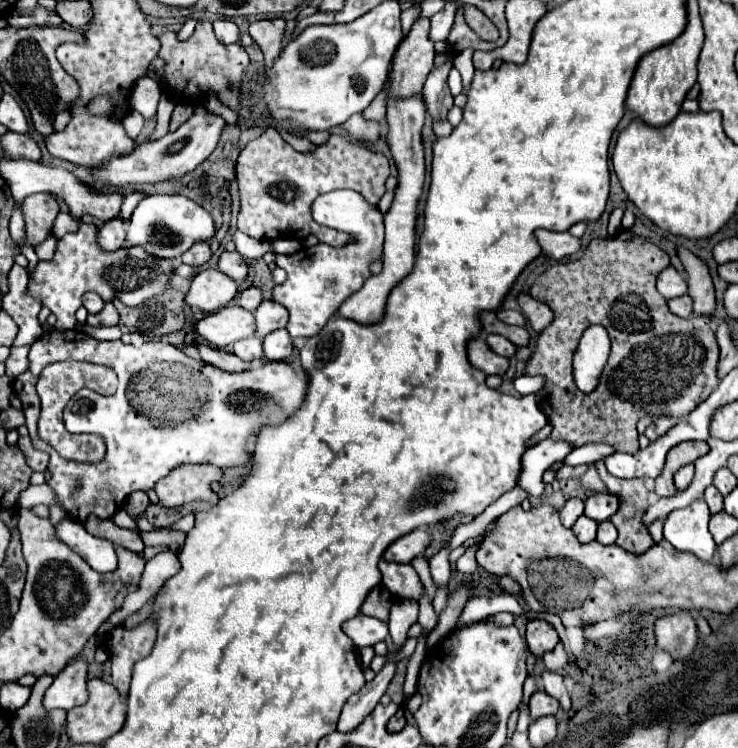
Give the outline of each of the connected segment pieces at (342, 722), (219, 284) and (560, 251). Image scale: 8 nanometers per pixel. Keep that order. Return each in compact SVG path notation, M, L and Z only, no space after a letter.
M388 660L382 666L382 670L376 674L376 678L362 688L362 692L350 696L350 700L344 704L342 714L340 714L340 720L338 720L338 730L340 732L354 730L364 720L364 716L370 710L374 710L374 706L384 696L384 692L388 688L390 680L394 678L394 674L396 674L396 662Z
M202 270L192 278L190 290L186 294L186 304L202 312L214 312L224 308L238 292L234 280L218 270Z
M536 230L534 236L542 248L542 254L546 254L552 260L562 260L564 256L570 256L580 248L580 240L570 236L568 232Z

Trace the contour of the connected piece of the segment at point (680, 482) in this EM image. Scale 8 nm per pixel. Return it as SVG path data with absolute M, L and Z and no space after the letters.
M694 464L682 466L682 468L674 474L674 486L676 486L678 490L686 490L688 484L692 482L692 476L694 476Z

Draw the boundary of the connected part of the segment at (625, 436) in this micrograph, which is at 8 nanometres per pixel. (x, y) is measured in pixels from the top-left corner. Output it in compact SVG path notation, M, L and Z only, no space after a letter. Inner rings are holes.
M628 234L626 238L624 236L612 236L612 238L594 238L588 248L584 250L584 256L576 262L566 262L566 264L556 264L552 268L548 268L544 274L540 274L536 278L536 282L532 284L530 288L530 296L544 302L552 312L554 312L554 320L552 324L548 324L536 338L536 350L534 354L528 358L526 362L526 374L528 376L542 376L544 378L544 386L540 392L536 392L536 400L538 400L538 406L540 410L546 414L548 418L548 424L552 426L552 434L550 438L552 440L562 440L562 442L568 442L572 444L574 448L578 446L584 446L584 444L610 444L614 450L618 452L626 452L626 454L636 454L638 452L638 430L636 430L636 424L642 416L652 416L652 418L660 418L660 416L686 416L690 410L694 410L700 402L704 402L712 390L720 384L720 378L718 378L718 360L720 360L720 348L718 348L718 342L716 342L716 334L714 330L710 328L710 318L706 316L694 316L692 320L690 318L680 318L680 316L674 316L668 306L666 306L666 300L664 296L660 296L660 292L656 290L656 276L662 272L662 268L666 268L670 264L670 258L664 250L660 250L656 244L652 242L646 242L642 240L640 236L634 236L634 234ZM594 324L600 324L608 330L610 334L610 342L612 342L612 348L610 348L610 356L608 356L608 362L600 374L600 380L598 380L598 386L586 394L582 390L578 390L576 382L574 382L574 374L572 374L572 356L574 356L574 350L580 342L580 336L584 334L584 330L588 326L594 326Z

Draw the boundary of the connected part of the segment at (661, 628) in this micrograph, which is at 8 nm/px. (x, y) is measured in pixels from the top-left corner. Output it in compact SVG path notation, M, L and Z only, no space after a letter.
M690 612L670 614L656 620L656 644L674 660L688 660L698 644L698 628Z

